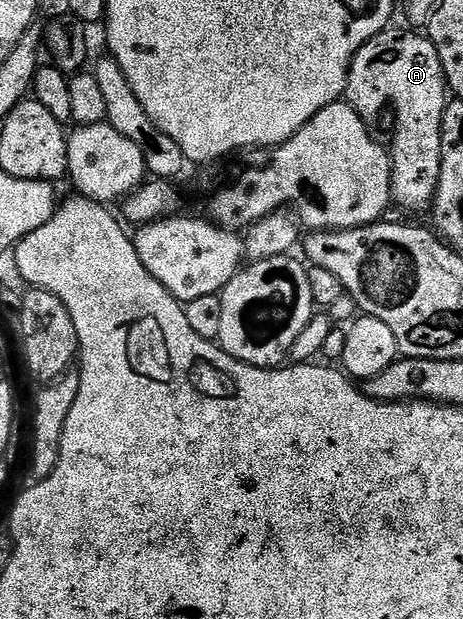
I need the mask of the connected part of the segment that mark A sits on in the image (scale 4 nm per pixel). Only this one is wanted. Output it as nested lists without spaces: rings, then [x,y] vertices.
[[[387,28],[383,33],[376,34],[371,41],[363,44],[363,48],[359,48],[349,69],[344,97],[367,124],[373,124],[381,110],[393,105],[393,146],[388,147],[389,157],[393,159],[389,193],[392,201],[396,205],[398,202],[405,210],[428,211],[437,191],[441,167],[441,125],[447,101],[445,73],[439,64],[435,44],[431,44],[424,33],[393,29]]]

